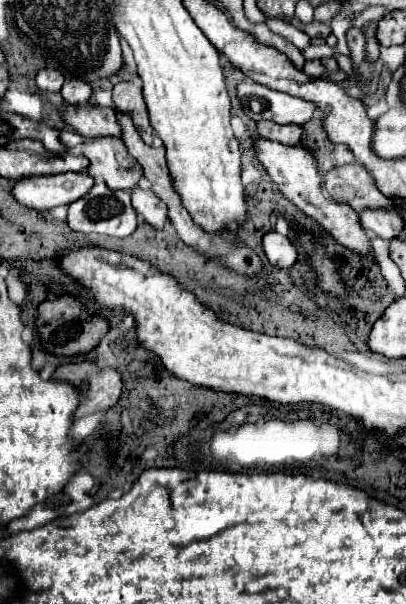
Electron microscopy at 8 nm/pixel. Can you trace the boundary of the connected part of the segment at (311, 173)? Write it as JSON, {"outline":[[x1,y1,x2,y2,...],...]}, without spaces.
{"outline":[[258,138,254,142,254,148,258,150,258,158,262,162,262,166,266,168,268,176,272,178,272,182,278,184,280,192,292,202,296,204,300,210,304,210,310,218,314,218,326,232,332,234,332,238,336,242,340,242,342,246,358,252,358,254,368,254,370,248,372,248,372,242,370,238,366,236,362,224,358,222,358,216,354,210,350,210,350,206,342,206,342,204,336,204,334,200,328,200,324,198,322,194,322,174,318,170,318,162,316,158,302,146,286,146,286,144,280,144,280,142,274,142,274,140,264,140,264,138]]}

